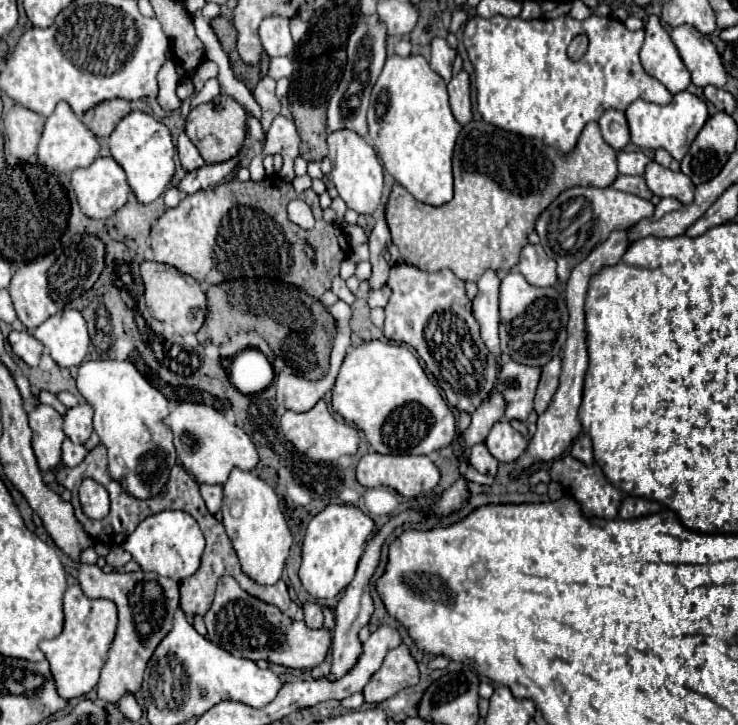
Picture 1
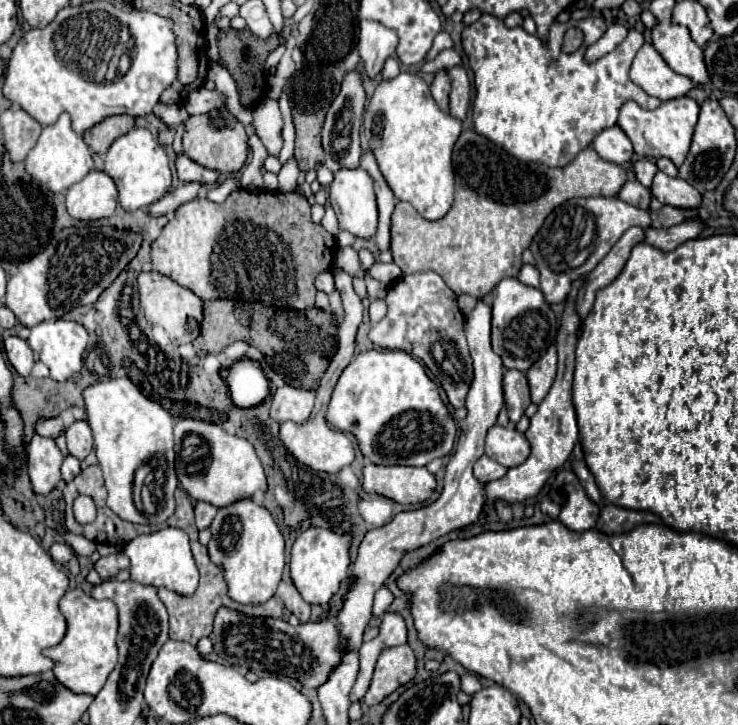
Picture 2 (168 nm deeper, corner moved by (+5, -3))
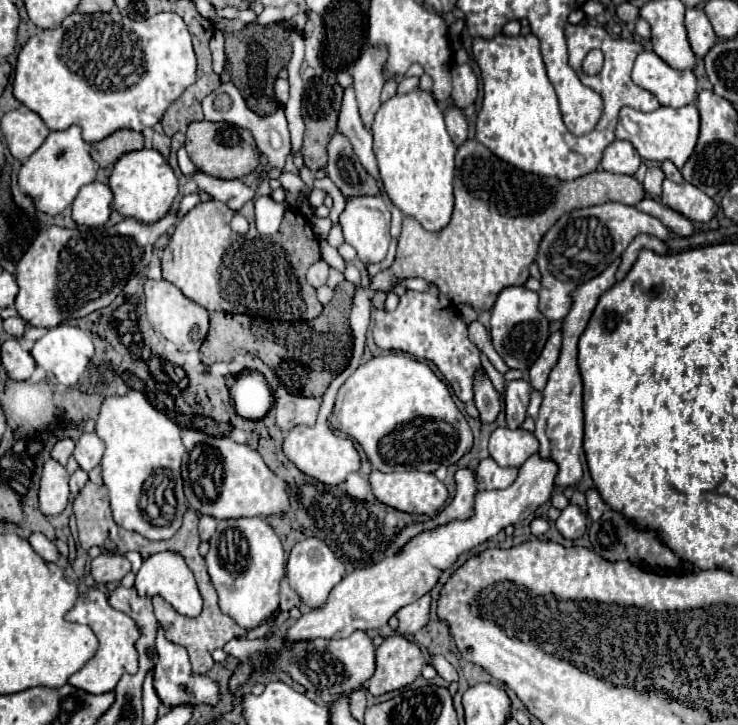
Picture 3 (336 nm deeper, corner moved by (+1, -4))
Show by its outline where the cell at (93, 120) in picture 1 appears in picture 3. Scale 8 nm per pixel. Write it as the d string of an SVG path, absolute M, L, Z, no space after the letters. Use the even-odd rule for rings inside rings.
M117 129L109 137L91 145L91 157L99 163L99 167L109 169L125 151L141 149L143 135L133 129Z

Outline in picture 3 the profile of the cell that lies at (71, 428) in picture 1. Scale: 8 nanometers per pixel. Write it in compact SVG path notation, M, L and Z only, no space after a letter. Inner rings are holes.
M83 433L75 443L73 457L77 459L81 469L91 471L95 465L99 465L103 451L105 451L105 443L95 433Z

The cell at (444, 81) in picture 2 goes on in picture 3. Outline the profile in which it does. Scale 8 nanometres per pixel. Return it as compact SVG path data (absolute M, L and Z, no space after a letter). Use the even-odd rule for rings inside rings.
M449 105L445 111L445 123L447 123L447 131L453 137L455 145L461 145L467 139L467 121L461 109L455 105Z

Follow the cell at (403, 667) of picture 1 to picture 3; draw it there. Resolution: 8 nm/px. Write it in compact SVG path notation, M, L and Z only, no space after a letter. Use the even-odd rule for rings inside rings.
M391 635L381 647L377 647L375 663L377 667L367 681L367 691L371 695L383 695L413 683L421 675L425 659L413 641L401 635Z

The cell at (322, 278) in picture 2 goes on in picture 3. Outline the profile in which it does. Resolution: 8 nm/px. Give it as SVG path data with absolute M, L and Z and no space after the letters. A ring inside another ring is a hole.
M323 259L317 261L317 263L313 263L313 265L309 267L309 271L307 271L307 279L309 279L309 283L311 283L313 287L325 285L325 283L327 283L327 277L329 277L329 265L327 265Z

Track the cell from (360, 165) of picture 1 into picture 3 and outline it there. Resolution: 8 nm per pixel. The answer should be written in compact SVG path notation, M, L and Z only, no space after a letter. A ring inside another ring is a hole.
M355 195L345 201L345 209L339 217L339 223L343 227L345 241L357 249L357 257L363 263L377 263L387 255L391 235L389 235L389 221L391 213L387 203L379 195Z

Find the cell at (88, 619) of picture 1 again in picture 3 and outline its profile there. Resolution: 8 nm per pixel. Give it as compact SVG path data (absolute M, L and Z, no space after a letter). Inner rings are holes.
M91 587L85 593L79 593L75 607L65 617L69 621L89 625L93 629L93 633L97 635L97 639L99 639L99 649L97 649L95 657L91 661L87 661L83 669L79 669L75 675L69 677L69 683L73 687L83 689L87 693L101 695L101 693L113 691L123 673L137 671L137 651L135 651L135 641L137 641L137 635L139 635L137 625L129 615L113 609L107 603L105 593L101 593L97 587Z

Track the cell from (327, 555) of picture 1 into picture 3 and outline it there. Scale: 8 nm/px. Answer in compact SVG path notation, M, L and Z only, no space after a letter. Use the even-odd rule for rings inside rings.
M309 537L309 539L299 541L291 549L291 555L287 561L287 581L299 593L301 601L307 607L313 607L313 609L321 607L327 601L331 589L343 579L343 575L345 575L345 565L335 557L335 553L325 541L317 537Z

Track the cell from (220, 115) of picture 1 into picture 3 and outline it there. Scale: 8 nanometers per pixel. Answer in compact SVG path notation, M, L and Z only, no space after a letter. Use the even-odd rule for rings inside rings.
M193 121L187 129L185 149L199 171L219 179L241 179L255 171L259 165L259 151L255 147L253 135L247 129L241 129L231 123Z

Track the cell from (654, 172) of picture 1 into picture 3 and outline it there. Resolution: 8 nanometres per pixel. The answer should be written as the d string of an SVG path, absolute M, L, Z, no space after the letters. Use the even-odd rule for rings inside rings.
M669 179L663 181L661 203L697 223L705 223L717 213L715 201L711 197L707 197L703 191L699 191L695 185L673 183Z

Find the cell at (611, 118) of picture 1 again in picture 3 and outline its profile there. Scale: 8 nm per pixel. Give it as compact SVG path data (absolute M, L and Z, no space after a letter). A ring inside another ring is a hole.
M615 139L611 145L605 147L601 167L611 173L623 173L633 175L637 167L641 165L641 157L637 155L637 149L629 141Z

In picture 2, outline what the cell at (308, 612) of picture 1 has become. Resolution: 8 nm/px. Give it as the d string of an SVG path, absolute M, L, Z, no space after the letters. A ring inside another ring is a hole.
M281 582L277 588L277 596L283 600L285 608L295 614L301 622L309 622L311 616L311 606L301 598L301 594L297 592L297 588L293 586L293 582Z

